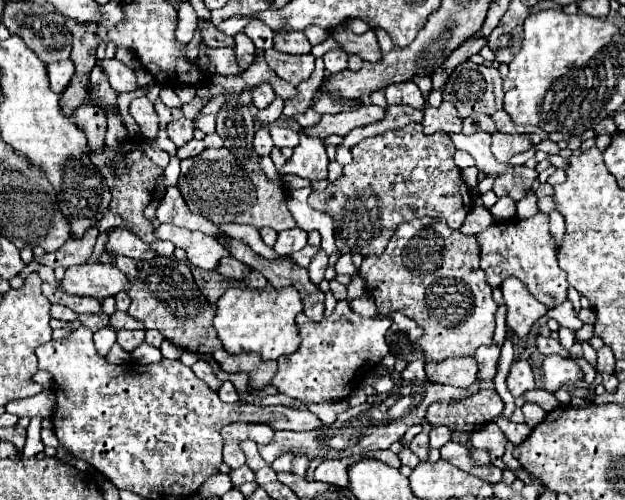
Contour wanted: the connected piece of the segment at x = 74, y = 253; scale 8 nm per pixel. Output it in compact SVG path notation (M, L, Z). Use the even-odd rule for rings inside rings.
M91 227L81 239L77 241L67 241L63 243L61 249L53 251L53 253L45 253L43 257L39 257L37 261L41 265L49 265L49 267L73 267L73 265L83 265L87 263L87 259L93 253L97 241L97 227Z

